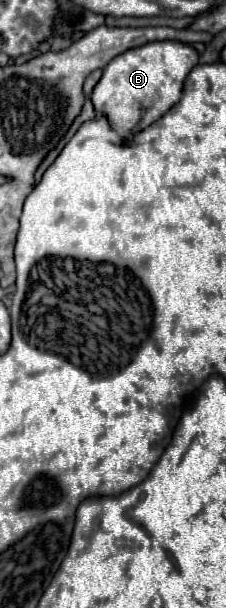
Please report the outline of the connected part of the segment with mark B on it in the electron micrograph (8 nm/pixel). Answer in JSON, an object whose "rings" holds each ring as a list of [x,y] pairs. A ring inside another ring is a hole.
{"rings":[[[156,40],[138,48],[130,48],[112,58],[104,68],[104,74],[90,96],[96,114],[104,114],[118,134],[136,132],[158,120],[180,100],[184,80],[196,64],[196,48],[178,40]]]}

